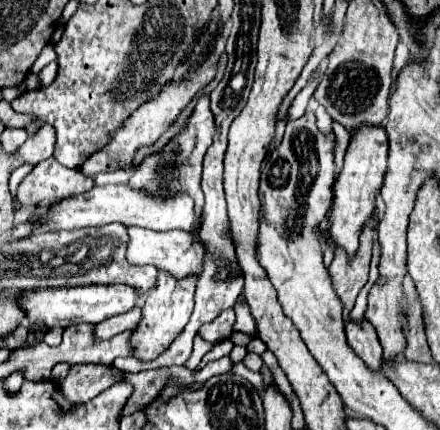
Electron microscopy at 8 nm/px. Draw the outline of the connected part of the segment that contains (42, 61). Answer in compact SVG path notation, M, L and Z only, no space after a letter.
M48 44L48 46L46 46L42 52L40 52L40 56L36 58L36 62L32 64L30 74L38 74L38 72L40 72L40 70L42 70L42 68L48 64L48 62L52 62L52 60L54 60L54 54L56 54L56 52L52 50L52 44Z

